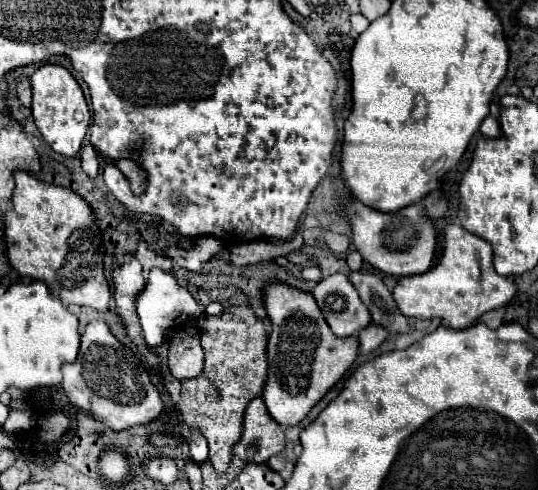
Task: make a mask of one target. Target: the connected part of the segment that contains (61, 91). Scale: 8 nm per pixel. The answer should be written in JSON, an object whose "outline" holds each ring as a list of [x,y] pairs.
{"outline":[[[42,64],[30,78],[32,82],[32,116],[44,140],[62,156],[76,156],[90,126],[90,112],[82,88],[74,76],[58,64]]]}

